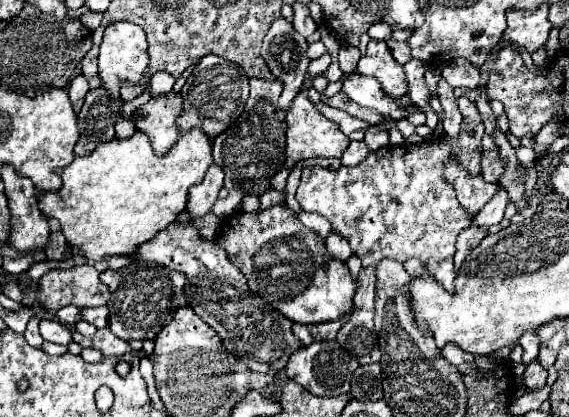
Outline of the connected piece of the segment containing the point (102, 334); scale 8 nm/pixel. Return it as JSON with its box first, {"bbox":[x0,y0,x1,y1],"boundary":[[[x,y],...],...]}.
{"bbox":[74,327,132,355],"boundary":[[[106,327],[104,329],[98,329],[94,337],[84,337],[78,331],[74,331],[74,341],[78,345],[82,345],[84,349],[86,347],[88,349],[98,349],[102,355],[122,355],[122,353],[132,351],[126,341],[118,339],[116,335],[112,335],[112,331],[108,331]]]}

